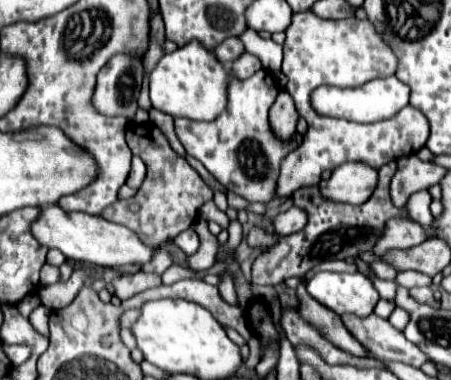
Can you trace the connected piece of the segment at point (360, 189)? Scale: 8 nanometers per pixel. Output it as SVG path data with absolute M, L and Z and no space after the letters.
M344 163L332 171L328 181L320 181L320 191L326 199L360 205L370 199L378 185L378 169L368 163Z

